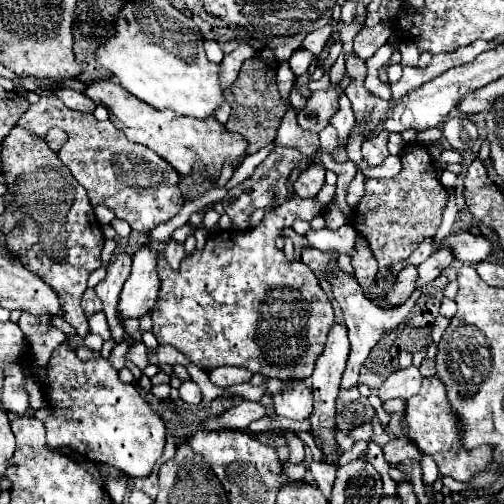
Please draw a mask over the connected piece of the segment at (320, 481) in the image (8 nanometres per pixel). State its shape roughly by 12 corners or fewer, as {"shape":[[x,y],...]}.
{"shape":[[312,461],[309,469],[329,503],[337,467]]}

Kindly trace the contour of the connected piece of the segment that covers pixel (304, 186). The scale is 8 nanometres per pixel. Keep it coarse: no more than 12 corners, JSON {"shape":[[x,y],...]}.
{"shape":[[312,164],[294,182],[300,198],[314,198],[324,186],[324,166]]}

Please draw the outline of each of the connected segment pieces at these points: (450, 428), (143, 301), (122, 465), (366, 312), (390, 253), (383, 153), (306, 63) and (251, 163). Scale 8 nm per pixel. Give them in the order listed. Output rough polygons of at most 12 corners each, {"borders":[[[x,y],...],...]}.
{"borders":[[[438,376],[406,402],[408,438],[442,476],[470,482],[492,446],[464,450]],[[142,246],[118,304],[122,320],[142,318],[160,290],[158,250]],[[50,356],[50,448],[132,478],[152,472],[164,422],[106,358]],[[332,256],[330,284],[344,312],[350,358],[342,388],[358,384],[364,360],[384,334],[408,318],[422,290],[404,306],[382,310]],[[424,146],[404,148],[402,172],[366,180],[354,230],[380,264],[436,236],[446,190]],[[388,132],[362,144],[362,158],[378,166],[390,156],[386,148]],[[296,50],[288,60],[296,76],[308,72],[312,52]],[[273,141],[246,156],[225,187],[249,178],[274,147]]]}

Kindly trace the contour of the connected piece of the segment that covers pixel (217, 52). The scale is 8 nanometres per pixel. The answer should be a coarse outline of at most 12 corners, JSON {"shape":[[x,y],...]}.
{"shape":[[213,40],[203,43],[207,58],[220,64],[224,53]]}

